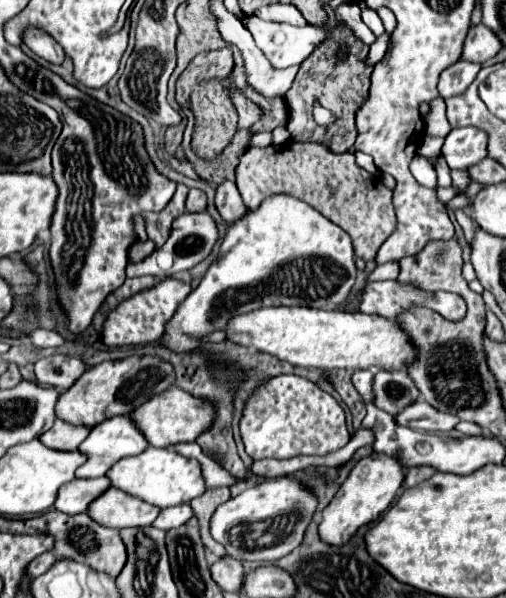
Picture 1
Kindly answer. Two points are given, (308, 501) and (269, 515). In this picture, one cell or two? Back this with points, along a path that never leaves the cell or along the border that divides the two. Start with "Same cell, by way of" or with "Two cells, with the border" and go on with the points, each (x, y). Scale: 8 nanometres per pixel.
Same cell, by way of (287, 505)

